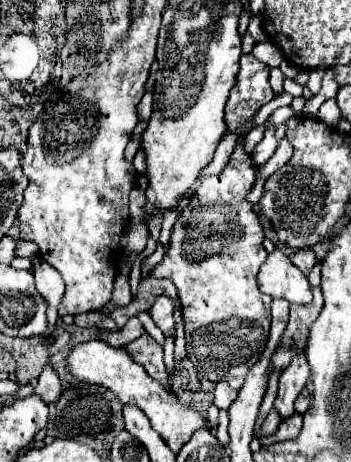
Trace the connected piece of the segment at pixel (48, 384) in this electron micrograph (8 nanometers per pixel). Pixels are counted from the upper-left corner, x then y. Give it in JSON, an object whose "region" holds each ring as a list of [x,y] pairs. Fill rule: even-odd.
{"region":[[[50,362],[44,364],[44,370],[38,378],[38,384],[34,388],[34,394],[42,396],[42,400],[46,400],[48,404],[56,402],[60,398],[60,392],[62,392],[62,384],[60,384],[60,378],[56,374],[56,370],[52,368]]]}

